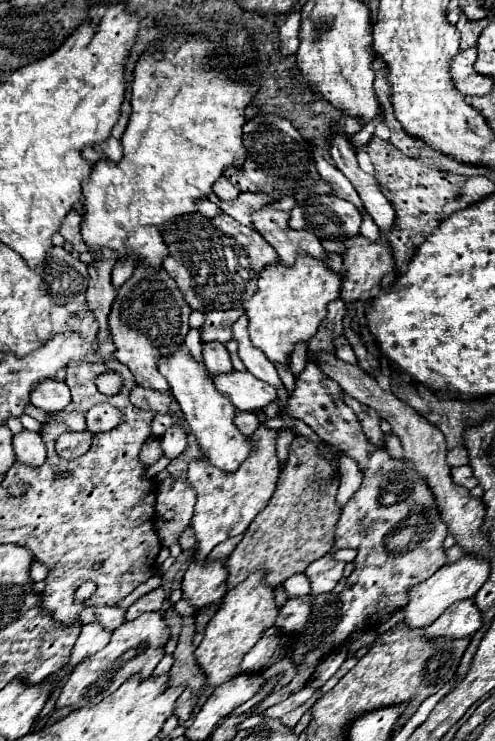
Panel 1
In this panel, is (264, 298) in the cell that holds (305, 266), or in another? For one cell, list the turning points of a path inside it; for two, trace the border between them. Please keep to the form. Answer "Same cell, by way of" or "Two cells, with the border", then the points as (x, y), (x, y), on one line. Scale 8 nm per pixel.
Same cell, by way of (285, 286)

